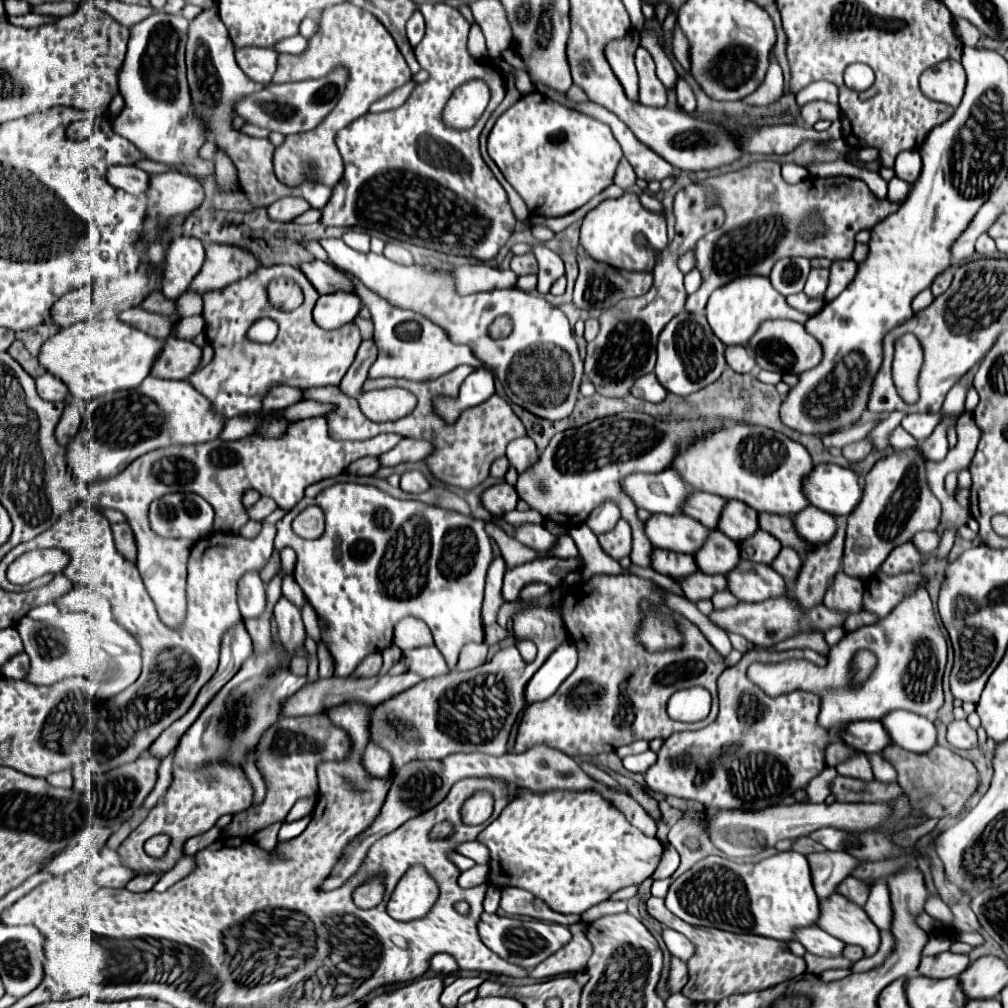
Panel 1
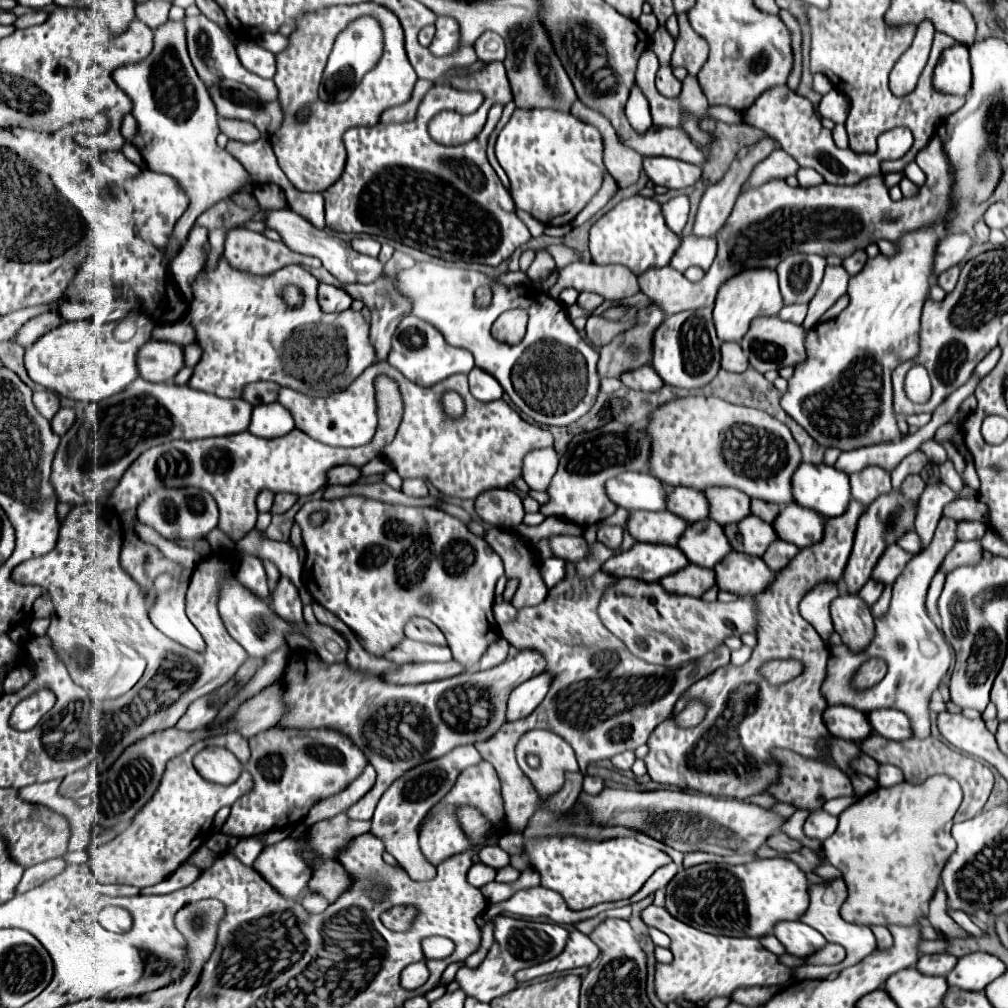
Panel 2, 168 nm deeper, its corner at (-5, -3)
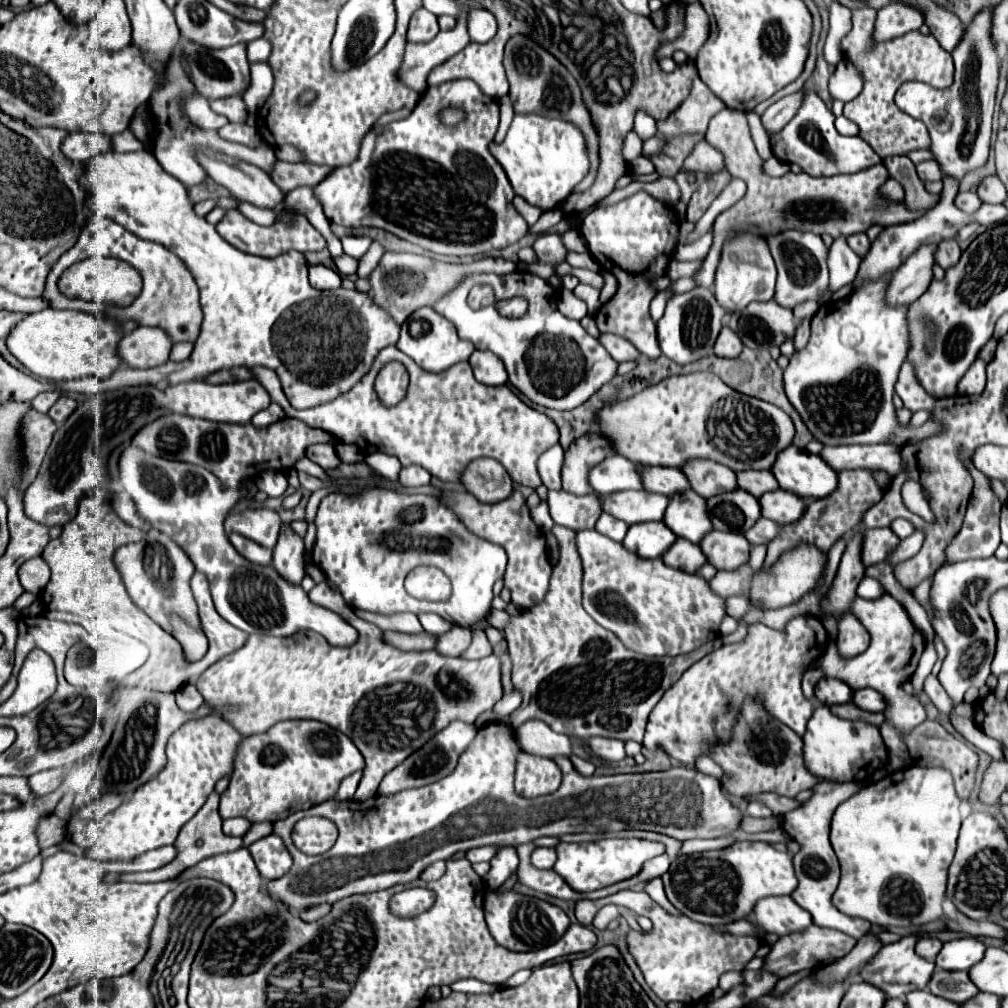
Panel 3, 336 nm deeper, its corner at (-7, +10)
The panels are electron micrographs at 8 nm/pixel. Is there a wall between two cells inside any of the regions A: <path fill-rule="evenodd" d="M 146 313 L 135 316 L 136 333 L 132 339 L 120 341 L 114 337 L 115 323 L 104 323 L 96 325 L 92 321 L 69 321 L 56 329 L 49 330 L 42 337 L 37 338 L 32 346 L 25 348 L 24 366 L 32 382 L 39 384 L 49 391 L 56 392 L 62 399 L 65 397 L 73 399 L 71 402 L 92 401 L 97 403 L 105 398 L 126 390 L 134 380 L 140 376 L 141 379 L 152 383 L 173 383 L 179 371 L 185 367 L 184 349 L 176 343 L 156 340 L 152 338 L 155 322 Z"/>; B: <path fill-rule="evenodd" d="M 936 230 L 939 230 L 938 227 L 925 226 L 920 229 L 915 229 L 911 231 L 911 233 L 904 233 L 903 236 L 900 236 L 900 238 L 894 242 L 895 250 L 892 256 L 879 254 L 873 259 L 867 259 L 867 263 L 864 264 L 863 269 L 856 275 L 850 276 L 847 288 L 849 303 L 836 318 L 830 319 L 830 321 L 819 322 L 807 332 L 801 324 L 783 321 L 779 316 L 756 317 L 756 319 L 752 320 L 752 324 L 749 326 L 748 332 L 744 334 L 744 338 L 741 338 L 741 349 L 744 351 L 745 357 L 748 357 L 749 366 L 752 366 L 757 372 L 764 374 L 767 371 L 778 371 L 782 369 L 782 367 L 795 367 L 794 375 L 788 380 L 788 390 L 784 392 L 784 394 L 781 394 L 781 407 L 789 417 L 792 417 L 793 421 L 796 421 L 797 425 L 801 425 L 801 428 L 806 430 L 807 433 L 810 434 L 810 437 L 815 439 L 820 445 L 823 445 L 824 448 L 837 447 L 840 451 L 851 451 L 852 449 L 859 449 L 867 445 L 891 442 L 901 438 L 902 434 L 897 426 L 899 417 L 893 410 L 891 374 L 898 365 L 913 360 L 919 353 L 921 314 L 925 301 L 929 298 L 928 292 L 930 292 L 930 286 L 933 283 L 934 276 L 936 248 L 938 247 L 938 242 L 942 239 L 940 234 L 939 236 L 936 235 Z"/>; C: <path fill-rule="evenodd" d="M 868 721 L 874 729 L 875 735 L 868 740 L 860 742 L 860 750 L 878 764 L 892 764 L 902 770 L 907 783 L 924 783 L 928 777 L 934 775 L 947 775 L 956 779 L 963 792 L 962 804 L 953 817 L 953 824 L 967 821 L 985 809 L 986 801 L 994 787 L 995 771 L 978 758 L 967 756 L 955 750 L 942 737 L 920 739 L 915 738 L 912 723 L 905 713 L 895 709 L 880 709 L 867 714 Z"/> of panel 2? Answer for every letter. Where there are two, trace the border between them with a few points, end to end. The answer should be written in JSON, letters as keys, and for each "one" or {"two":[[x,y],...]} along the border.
{"A":{"two":[[151,338],[136,353],[136,365],[139,375]]},"B":{"two":[[807,332],[805,335],[806,358],[794,366]]},"C":{"two":[[875,734],[880,734],[891,740],[914,738]]}}

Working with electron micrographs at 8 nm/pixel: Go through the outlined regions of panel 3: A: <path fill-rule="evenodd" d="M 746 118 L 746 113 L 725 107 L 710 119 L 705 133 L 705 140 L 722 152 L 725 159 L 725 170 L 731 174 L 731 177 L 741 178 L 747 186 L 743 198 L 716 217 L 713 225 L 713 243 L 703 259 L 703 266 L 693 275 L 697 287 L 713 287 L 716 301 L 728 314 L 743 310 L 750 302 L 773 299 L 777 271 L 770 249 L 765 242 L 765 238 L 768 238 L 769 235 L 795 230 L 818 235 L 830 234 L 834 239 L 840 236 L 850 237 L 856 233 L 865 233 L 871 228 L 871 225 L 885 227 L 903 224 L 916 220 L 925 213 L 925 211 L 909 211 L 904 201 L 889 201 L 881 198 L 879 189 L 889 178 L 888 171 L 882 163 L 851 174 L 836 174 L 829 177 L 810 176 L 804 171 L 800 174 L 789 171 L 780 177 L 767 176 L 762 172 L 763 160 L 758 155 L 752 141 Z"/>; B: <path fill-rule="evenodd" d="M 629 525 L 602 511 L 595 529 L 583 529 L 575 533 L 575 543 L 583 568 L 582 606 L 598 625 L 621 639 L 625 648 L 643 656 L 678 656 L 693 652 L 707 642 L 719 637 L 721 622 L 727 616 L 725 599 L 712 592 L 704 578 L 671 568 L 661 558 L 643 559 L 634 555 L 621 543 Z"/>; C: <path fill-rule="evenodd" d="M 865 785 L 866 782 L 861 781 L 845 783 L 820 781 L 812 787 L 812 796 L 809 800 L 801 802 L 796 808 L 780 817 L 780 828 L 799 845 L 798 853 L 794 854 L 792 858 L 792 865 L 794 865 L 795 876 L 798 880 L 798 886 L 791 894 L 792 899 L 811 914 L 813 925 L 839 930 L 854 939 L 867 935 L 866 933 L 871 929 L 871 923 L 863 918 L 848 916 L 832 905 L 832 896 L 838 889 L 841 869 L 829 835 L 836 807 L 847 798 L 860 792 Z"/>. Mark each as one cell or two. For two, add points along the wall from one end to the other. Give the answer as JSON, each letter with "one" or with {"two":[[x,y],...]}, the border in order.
{"A":{"two":[[764,238],[751,232],[735,234],[721,248],[714,272],[713,286]]},"B":{"two":[[595,529],[608,537],[620,543]]},"C":"one"}

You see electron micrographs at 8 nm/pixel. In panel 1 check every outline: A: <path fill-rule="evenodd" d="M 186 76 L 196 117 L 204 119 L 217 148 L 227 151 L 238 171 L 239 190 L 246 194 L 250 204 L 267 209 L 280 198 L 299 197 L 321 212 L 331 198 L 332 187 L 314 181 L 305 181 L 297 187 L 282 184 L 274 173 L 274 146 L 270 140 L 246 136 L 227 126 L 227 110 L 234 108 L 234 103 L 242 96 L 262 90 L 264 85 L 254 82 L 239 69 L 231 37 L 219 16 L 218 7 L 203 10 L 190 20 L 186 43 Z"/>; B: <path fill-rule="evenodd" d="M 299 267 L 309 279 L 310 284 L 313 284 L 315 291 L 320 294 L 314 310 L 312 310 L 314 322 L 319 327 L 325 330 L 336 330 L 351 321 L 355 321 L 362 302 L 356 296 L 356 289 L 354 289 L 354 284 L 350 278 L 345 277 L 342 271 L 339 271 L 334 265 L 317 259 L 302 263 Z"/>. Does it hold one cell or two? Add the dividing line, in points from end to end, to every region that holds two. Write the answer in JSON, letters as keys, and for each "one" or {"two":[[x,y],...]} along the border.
{"A":"one","B":{"two":[[355,293],[340,290],[320,295]]}}

